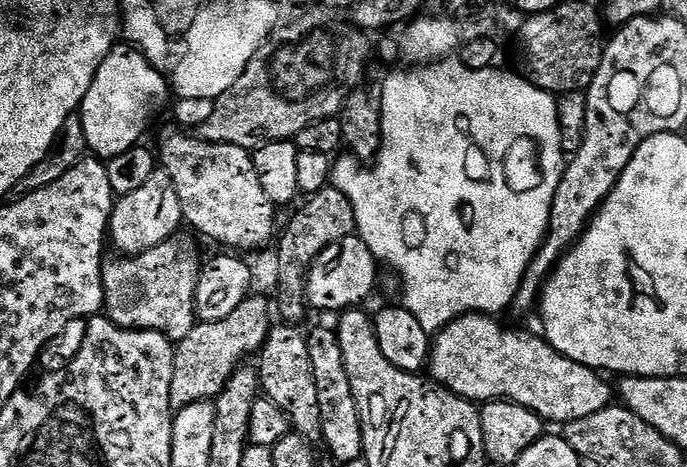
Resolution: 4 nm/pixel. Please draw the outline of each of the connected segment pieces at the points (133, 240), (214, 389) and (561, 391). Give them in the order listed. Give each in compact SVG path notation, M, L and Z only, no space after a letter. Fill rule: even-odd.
M158 170L150 174L150 179L139 190L119 197L112 205L112 216L108 220L110 244L117 248L117 253L131 258L139 256L141 252L150 250L171 236L177 235L184 224L182 202L178 200L178 190L170 174Z
M249 295L238 310L218 322L197 322L194 330L175 345L174 378L170 378L173 409L179 410L203 400L211 401L219 396L228 379L247 361L244 359L259 353L274 327L274 308L268 305L266 297L256 295Z
M467 312L435 333L431 379L464 400L509 400L534 410L545 422L553 420L557 426L590 418L590 414L598 414L613 403L613 385L611 388L597 369L566 358L550 347L543 335L503 328L496 320L482 312Z

